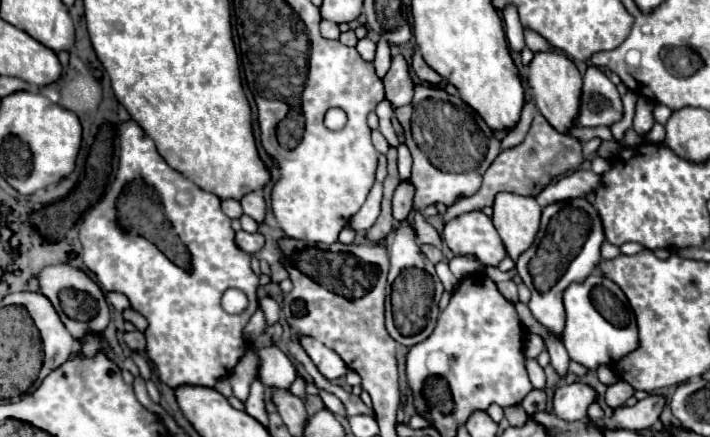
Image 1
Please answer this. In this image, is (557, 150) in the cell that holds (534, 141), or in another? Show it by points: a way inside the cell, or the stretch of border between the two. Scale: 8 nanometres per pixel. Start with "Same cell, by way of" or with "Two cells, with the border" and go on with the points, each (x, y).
Same cell, by way of (545, 153)

